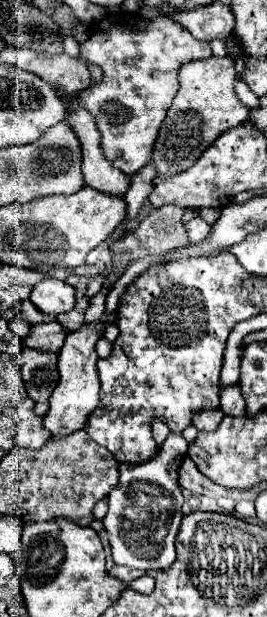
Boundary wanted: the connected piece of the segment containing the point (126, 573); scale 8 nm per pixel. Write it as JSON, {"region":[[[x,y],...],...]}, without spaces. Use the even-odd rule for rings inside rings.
{"region":[[[114,565],[110,569],[110,575],[124,581],[124,583],[132,583],[136,577],[140,577],[140,571],[138,569],[130,569],[130,567],[122,567],[122,565]]]}

